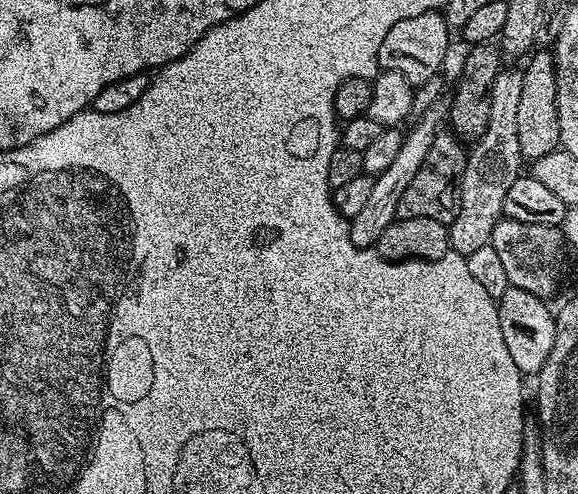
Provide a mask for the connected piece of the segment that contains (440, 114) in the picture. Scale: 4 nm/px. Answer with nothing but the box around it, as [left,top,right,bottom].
[350,102,448,248]

